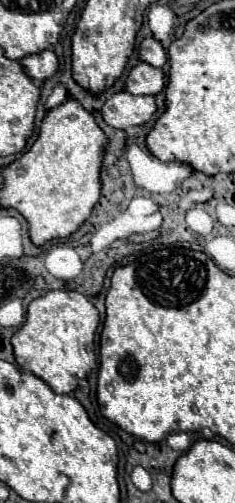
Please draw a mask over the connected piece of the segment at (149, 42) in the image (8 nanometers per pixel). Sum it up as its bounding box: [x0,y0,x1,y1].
[139,37,167,67]

